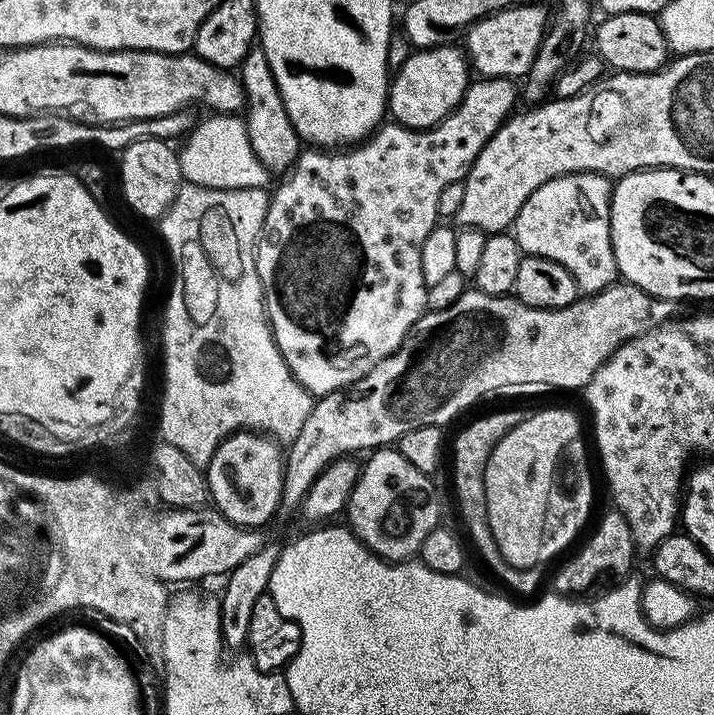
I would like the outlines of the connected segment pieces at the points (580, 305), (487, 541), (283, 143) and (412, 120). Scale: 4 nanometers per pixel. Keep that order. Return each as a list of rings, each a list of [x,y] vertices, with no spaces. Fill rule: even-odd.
[[[617,282],[610,285],[608,288],[603,288],[601,292],[595,294],[588,294],[585,295],[583,298],[577,298],[576,301],[573,302],[570,306],[566,306],[565,308],[535,308],[534,306],[526,306],[521,300],[516,299],[515,295],[509,294],[507,296],[491,296],[490,294],[486,294],[485,292],[478,292],[475,290],[466,290],[463,292],[460,297],[458,298],[458,302],[454,302],[454,306],[450,306],[446,310],[438,310],[437,312],[433,312],[431,310],[425,311],[424,315],[420,317],[420,320],[417,322],[415,328],[412,329],[411,332],[408,333],[408,337],[404,339],[404,344],[400,349],[398,349],[394,354],[390,354],[390,358],[386,358],[382,362],[378,364],[378,366],[374,366],[374,370],[370,370],[370,374],[366,374],[366,378],[362,378],[359,380],[357,384],[351,384],[349,388],[344,389],[343,392],[331,392],[329,396],[322,396],[319,397],[313,403],[312,409],[310,410],[310,414],[306,418],[306,426],[302,426],[302,430],[298,434],[298,438],[294,441],[291,441],[290,447],[292,449],[287,449],[286,452],[286,471],[284,473],[284,486],[282,488],[282,498],[280,499],[280,507],[278,509],[278,516],[279,519],[288,520],[293,515],[294,517],[297,515],[299,506],[302,501],[304,501],[304,495],[308,493],[310,490],[310,486],[314,486],[314,482],[320,476],[321,472],[324,471],[328,465],[334,463],[334,461],[339,460],[341,458],[347,457],[349,454],[356,454],[352,452],[360,452],[363,448],[368,448],[367,450],[379,450],[385,446],[392,446],[395,445],[399,440],[402,438],[402,434],[410,434],[410,430],[418,430],[418,426],[434,426],[435,424],[441,426],[448,426],[448,423],[451,422],[452,419],[455,418],[459,412],[464,412],[467,410],[471,404],[476,404],[479,402],[483,396],[488,396],[491,392],[500,392],[503,388],[516,388],[519,384],[545,384],[548,388],[576,388],[576,390],[583,389],[584,385],[588,384],[592,380],[593,374],[597,372],[600,367],[602,367],[609,358],[620,349],[624,343],[628,340],[633,340],[634,338],[638,338],[642,334],[646,334],[647,332],[651,332],[652,329],[660,327],[661,324],[673,319],[677,315],[676,308],[678,308],[677,301],[674,300],[663,300],[661,296],[652,296],[646,290],[642,290],[637,284],[629,284],[627,282]]]
[[[492,412],[489,416],[480,416],[472,420],[456,436],[456,445],[450,448],[450,464],[452,460],[452,484],[456,487],[456,500],[460,503],[460,516],[468,527],[467,539],[476,543],[480,556],[513,588],[516,592],[532,592],[540,584],[539,571],[531,568],[515,568],[502,558],[502,550],[498,550],[498,542],[494,542],[494,534],[490,530],[488,521],[488,507],[486,506],[486,486],[484,485],[484,470],[488,466],[488,459],[498,446],[498,442],[514,426],[524,420],[525,413],[521,412]]]
[[[254,46],[249,50],[239,66],[238,75],[240,85],[244,87],[248,116],[245,115],[243,121],[250,138],[250,146],[269,173],[287,173],[302,151],[302,141],[290,122],[290,114],[286,114],[286,106],[282,102],[278,82],[274,82],[274,74],[270,70],[270,62],[266,62],[263,48]]]
[[[451,43],[439,44],[436,48],[422,48],[413,51],[405,60],[405,64],[394,72],[388,90],[388,108],[395,123],[405,128],[432,128],[442,122],[462,102],[464,91],[470,83],[470,61],[463,51],[452,48]]]

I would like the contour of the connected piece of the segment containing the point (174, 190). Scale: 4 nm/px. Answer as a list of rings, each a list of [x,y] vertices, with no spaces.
[[[141,138],[132,140],[119,153],[120,183],[118,188],[126,192],[126,202],[133,213],[155,221],[168,211],[182,186],[180,158],[175,147],[167,140]]]

